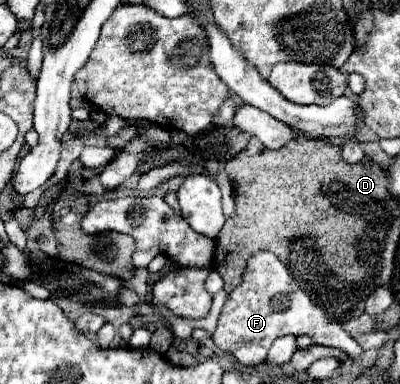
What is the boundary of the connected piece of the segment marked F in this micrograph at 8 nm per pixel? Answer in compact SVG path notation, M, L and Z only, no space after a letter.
M260 250L248 258L242 282L228 294L212 340L218 348L230 352L238 362L246 366L258 366L266 360L272 342L286 334L308 335L314 338L316 344L342 348L354 362L362 360L364 356L364 350L350 338L350 334L346 334L340 324L330 322L324 310L318 308L294 282L284 264L272 252Z

